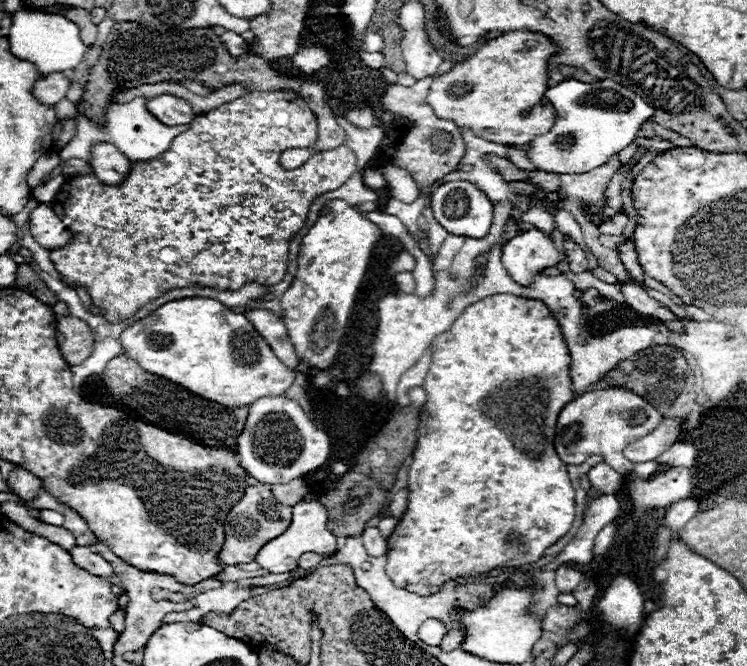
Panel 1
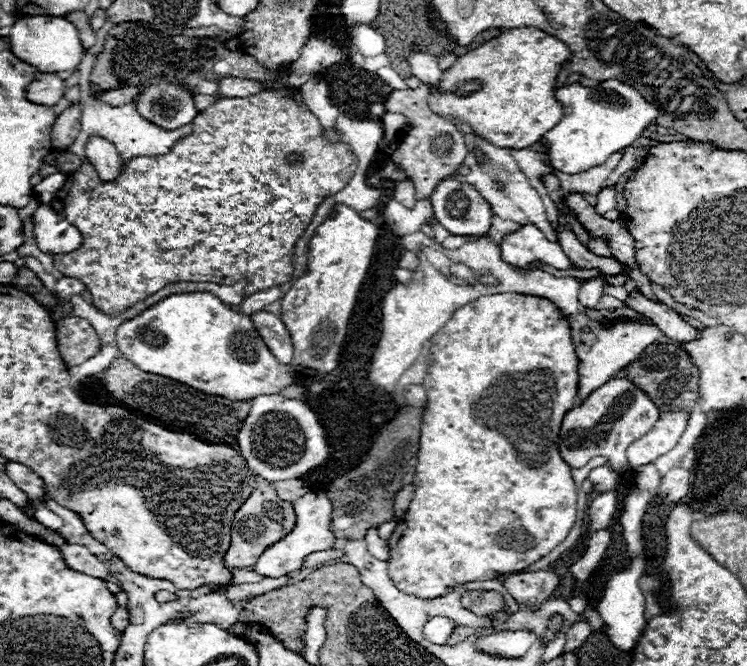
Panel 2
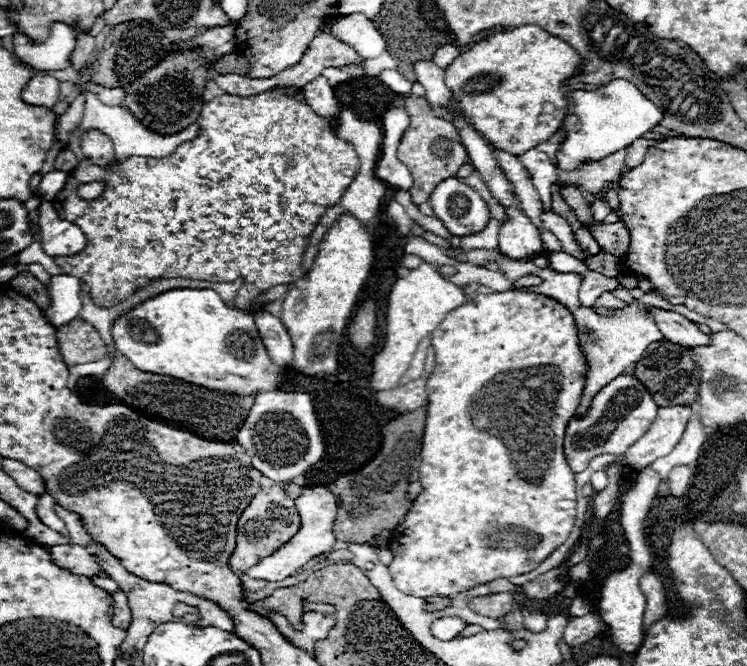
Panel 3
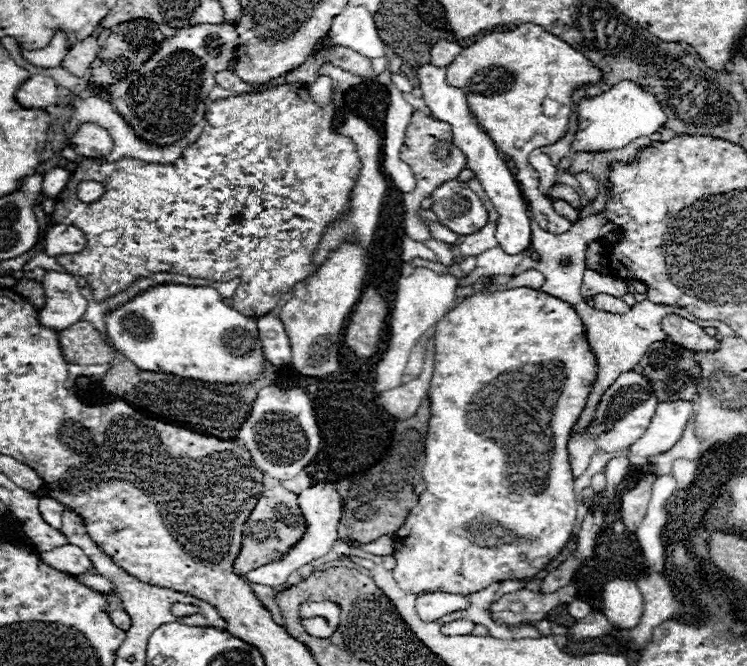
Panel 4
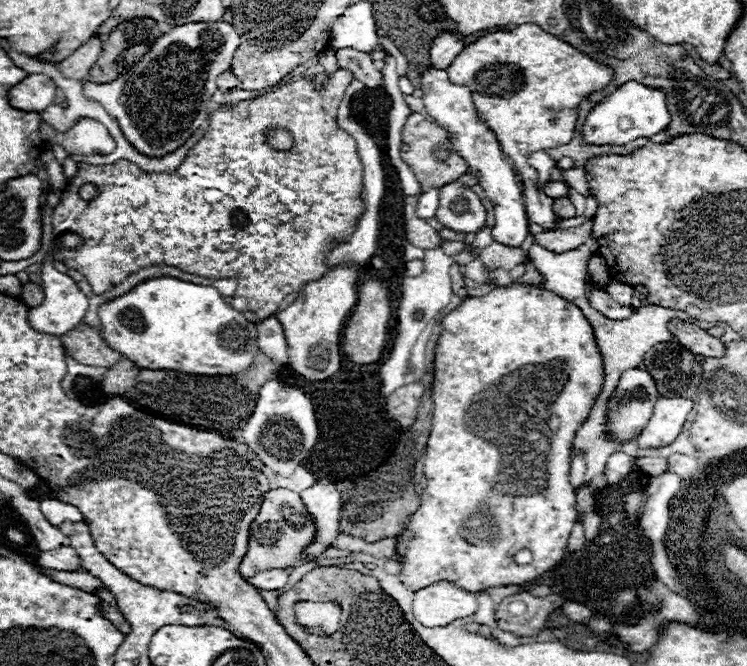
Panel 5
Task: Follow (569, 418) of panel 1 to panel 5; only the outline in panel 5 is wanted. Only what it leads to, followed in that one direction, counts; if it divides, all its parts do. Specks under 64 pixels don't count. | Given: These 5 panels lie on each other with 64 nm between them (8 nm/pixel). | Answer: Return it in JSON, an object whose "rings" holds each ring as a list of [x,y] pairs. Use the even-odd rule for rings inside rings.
{"rings":[[[638,368],[626,370],[620,376],[614,394],[610,396],[610,402],[606,404],[606,408],[608,408],[608,430],[610,430],[610,438],[614,438],[616,442],[626,442],[630,438],[640,436],[642,430],[646,428],[650,416],[652,416],[652,410],[654,410],[654,404],[656,404],[658,398],[660,396],[658,396],[654,378],[646,370],[638,370]],[[572,448],[572,458],[570,458],[570,464],[572,464],[572,470],[570,470],[570,482],[572,486],[580,486],[582,484],[582,478],[584,478],[584,472],[586,472],[586,458],[580,450]]]}

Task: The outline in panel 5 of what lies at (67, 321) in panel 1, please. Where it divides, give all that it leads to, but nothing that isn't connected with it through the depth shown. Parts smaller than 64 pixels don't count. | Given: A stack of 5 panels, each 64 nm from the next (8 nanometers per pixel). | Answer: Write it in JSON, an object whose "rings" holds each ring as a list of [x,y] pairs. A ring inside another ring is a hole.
{"rings":[[[90,326],[72,328],[64,336],[60,336],[60,340],[66,354],[80,364],[110,368],[120,360],[120,354],[106,346],[106,342],[102,340],[96,328],[90,328]]]}

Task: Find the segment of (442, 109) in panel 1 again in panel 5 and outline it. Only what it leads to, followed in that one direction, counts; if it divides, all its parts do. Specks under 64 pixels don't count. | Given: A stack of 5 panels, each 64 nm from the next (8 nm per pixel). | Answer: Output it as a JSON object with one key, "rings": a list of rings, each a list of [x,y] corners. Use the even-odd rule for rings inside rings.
{"rings":[[[522,24],[512,32],[494,32],[478,38],[456,56],[446,72],[450,82],[472,90],[478,116],[494,130],[504,154],[514,162],[516,174],[522,180],[528,220],[544,230],[556,228],[560,218],[552,210],[554,200],[532,180],[528,156],[536,150],[556,148],[572,140],[578,116],[576,106],[590,92],[606,88],[612,80],[612,70],[544,32],[540,26]]]}

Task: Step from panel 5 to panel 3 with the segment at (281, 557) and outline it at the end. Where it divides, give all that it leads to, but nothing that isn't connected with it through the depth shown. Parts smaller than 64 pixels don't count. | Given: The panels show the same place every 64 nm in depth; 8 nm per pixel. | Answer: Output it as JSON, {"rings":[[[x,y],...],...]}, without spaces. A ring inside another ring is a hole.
{"rings":[[[274,484],[270,488],[260,488],[256,498],[246,506],[246,510],[238,518],[238,534],[236,548],[230,556],[230,568],[234,572],[246,572],[250,566],[258,564],[264,556],[272,554],[278,546],[288,542],[300,528],[300,516],[294,506],[294,500],[284,494],[284,490]]]}

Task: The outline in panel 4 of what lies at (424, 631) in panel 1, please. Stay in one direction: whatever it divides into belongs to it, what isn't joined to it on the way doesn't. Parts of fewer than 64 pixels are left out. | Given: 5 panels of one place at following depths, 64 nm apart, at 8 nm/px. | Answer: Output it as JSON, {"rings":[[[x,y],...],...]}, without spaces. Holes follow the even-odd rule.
{"rings":[[[454,620],[448,624],[442,624],[442,634],[450,636],[450,634],[468,634],[474,628],[474,624],[470,620]]]}

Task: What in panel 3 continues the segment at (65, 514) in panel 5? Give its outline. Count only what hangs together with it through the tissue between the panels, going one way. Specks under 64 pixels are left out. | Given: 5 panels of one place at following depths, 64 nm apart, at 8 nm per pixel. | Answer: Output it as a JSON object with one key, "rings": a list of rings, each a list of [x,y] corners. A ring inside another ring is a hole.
{"rings":[[[42,494],[42,496],[38,496],[36,510],[38,510],[38,518],[42,518],[42,522],[46,522],[46,526],[50,526],[52,530],[58,530],[60,532],[64,528],[64,522],[56,516],[54,504],[56,504],[56,500],[52,496]]]}

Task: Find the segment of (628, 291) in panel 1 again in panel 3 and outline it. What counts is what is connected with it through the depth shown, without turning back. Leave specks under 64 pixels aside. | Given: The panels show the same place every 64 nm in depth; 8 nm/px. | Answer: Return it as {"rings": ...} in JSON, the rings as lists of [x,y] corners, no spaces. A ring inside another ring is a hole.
{"rings":[[[650,310],[650,314],[654,314],[658,328],[662,330],[666,340],[678,342],[680,346],[686,346],[686,348],[708,344],[708,336],[700,332],[698,326],[688,318],[684,318],[682,314],[670,312],[670,310]]]}

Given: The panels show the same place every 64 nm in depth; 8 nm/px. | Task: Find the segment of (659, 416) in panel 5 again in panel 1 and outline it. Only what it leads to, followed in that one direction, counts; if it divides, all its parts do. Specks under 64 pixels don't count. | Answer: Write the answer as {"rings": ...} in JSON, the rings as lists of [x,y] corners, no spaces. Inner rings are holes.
{"rings":[[[664,418],[654,432],[626,446],[624,458],[634,464],[658,458],[678,440],[680,426],[682,426],[682,418]]]}

